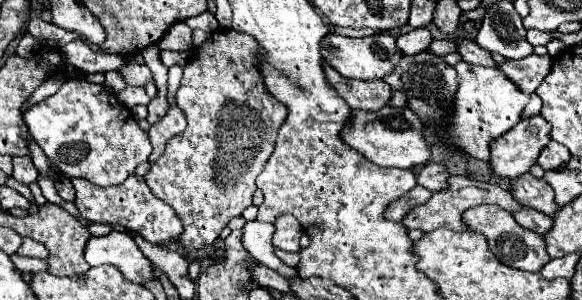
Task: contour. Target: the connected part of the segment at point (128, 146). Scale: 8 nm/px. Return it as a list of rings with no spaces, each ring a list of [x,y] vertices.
[[[66,81],[58,93],[48,99],[32,105],[24,113],[24,121],[30,129],[32,139],[42,147],[46,157],[68,177],[84,177],[96,185],[120,185],[134,169],[144,163],[152,153],[152,143],[146,131],[134,121],[132,113],[116,99],[116,95],[104,85],[88,83],[88,81]]]

